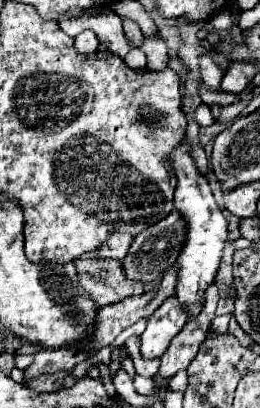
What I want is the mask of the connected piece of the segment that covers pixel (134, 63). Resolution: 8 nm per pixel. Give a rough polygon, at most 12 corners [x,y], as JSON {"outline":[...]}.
{"outline":[[140,49],[131,50],[125,63],[132,69],[145,69],[147,59]]}

